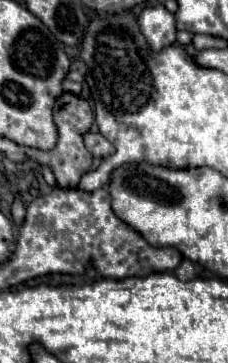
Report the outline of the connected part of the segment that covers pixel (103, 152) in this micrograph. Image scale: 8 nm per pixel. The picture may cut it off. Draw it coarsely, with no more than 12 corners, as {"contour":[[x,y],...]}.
{"contour":[[83,133],[85,147],[95,157],[107,157],[115,149],[101,133]]}

